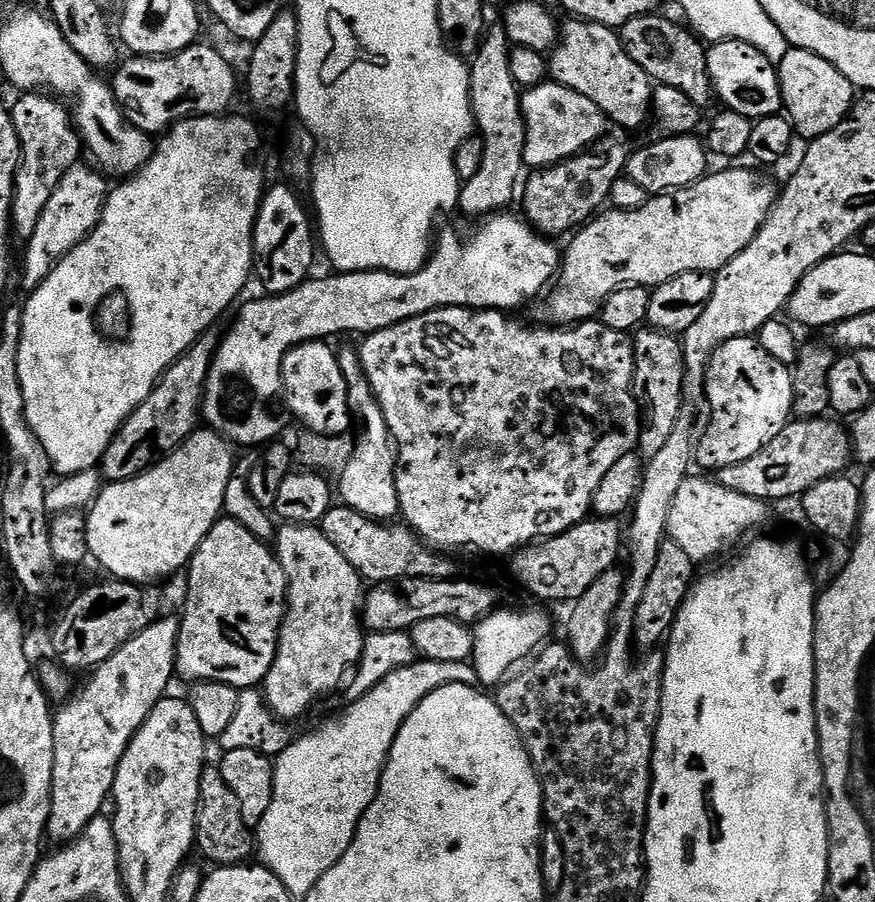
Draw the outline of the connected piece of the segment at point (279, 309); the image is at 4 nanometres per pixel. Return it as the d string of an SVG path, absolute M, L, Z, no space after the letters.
M493 214L487 217L481 223L484 225L474 229L469 236L463 236L452 228L446 229L441 236L439 233L435 237L428 260L417 272L405 276L397 276L391 272L341 272L331 274L325 280L309 278L289 292L268 294L263 297L265 300L250 301L237 314L232 329L223 333L220 345L216 347L204 383L203 423L233 445L267 445L283 437L280 435L283 434L288 420L290 421L288 405L282 395L282 362L289 350L297 344L324 342L332 338L328 336L336 336L339 332L367 334L386 330L390 326L398 326L398 322L406 322L410 318L432 312L435 308L512 310L508 308L520 308L531 300L539 301L560 271L561 249L556 249L552 245L555 243L549 237L537 234L519 215L508 215Z

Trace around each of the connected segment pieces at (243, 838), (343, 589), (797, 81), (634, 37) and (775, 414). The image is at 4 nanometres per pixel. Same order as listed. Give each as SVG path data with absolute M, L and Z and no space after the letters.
M205 767L200 779L200 801L196 811L196 842L195 847L216 866L240 866L245 863L248 855L254 852L254 836L242 822L242 814L238 810L238 798L226 786L219 767Z
M281 523L274 532L274 551L288 579L288 595L284 620L280 623L280 638L276 641L276 657L264 679L262 695L275 719L293 722L306 715L319 696L330 695L340 683L341 687L350 669L360 662L365 638L362 631L362 588L360 592L362 577L350 562L346 562L346 558L342 558L338 546L326 538L323 527L315 524Z
M789 47L786 58L778 66L780 89L784 95L786 115L792 122L792 131L797 137L805 136L805 141L817 140L822 134L834 130L852 111L858 99L858 89L826 58L805 48Z
M660 15L630 18L630 22L619 28L620 41L626 54L630 54L630 58L634 58L634 62L638 62L638 66L642 66L644 73L657 85L674 86L674 90L682 90L682 94L686 94L686 98L690 98L695 104L707 106L714 100L708 69L708 48L683 23L675 24Z
M739 336L733 340L723 341L717 347L715 354L708 359L708 366L704 373L704 399L706 401L706 416L708 425L699 433L694 444L694 460L702 467L715 470L734 466L738 462L746 462L746 458L754 458L770 438L784 429L792 416L792 399L794 386L792 385L792 368L778 362L778 358L770 358L766 350L762 350L759 339L752 336Z

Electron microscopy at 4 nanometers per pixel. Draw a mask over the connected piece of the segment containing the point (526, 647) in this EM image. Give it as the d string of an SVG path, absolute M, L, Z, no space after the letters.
M524 608L521 612L500 611L493 610L489 616L476 621L472 628L472 659L470 663L472 669L478 674L480 684L484 686L486 684L492 684L491 686L503 684L513 669L523 665L551 637L548 635L552 632L552 624L548 621L546 613L539 612L536 608Z

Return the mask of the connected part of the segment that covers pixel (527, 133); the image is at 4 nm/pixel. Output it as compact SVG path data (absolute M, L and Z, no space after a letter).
M545 82L529 88L521 95L524 108L524 162L529 169L539 170L560 164L592 147L605 135L606 117L586 94L570 90L555 82Z

